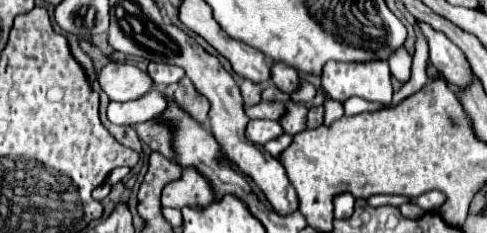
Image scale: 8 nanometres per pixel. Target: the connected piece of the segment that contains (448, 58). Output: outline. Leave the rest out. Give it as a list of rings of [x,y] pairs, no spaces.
[[[418,22],[418,28],[422,36],[428,40],[428,50],[430,50],[430,64],[442,72],[442,76],[460,86],[470,82],[470,64],[466,56],[462,56],[462,50],[458,50],[442,32],[434,30],[426,22]]]

